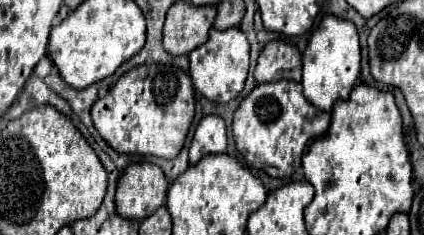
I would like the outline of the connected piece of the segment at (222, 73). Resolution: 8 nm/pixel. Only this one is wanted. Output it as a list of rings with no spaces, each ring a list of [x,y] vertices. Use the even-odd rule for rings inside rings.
[[[231,27],[225,31],[211,29],[207,43],[197,47],[191,55],[191,79],[195,89],[213,103],[229,103],[245,85],[249,73],[249,43],[245,33],[239,27]]]

